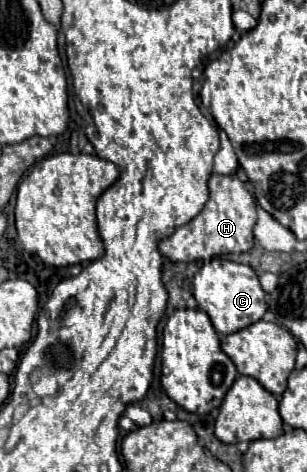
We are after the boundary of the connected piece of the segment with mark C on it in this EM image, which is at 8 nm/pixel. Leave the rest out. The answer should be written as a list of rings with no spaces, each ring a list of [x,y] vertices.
[[[214,258],[198,270],[194,276],[194,298],[220,334],[238,332],[258,322],[266,312],[266,294],[260,288],[256,272],[250,266],[222,258]]]

